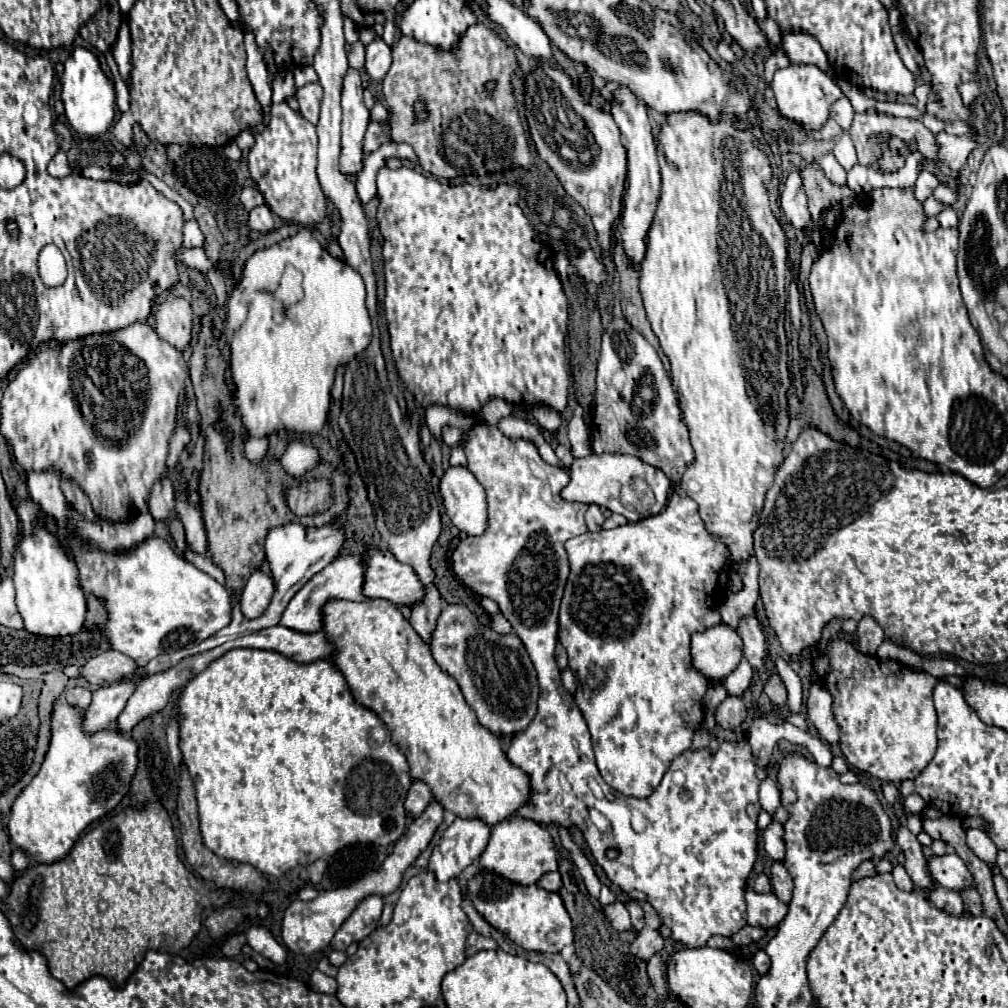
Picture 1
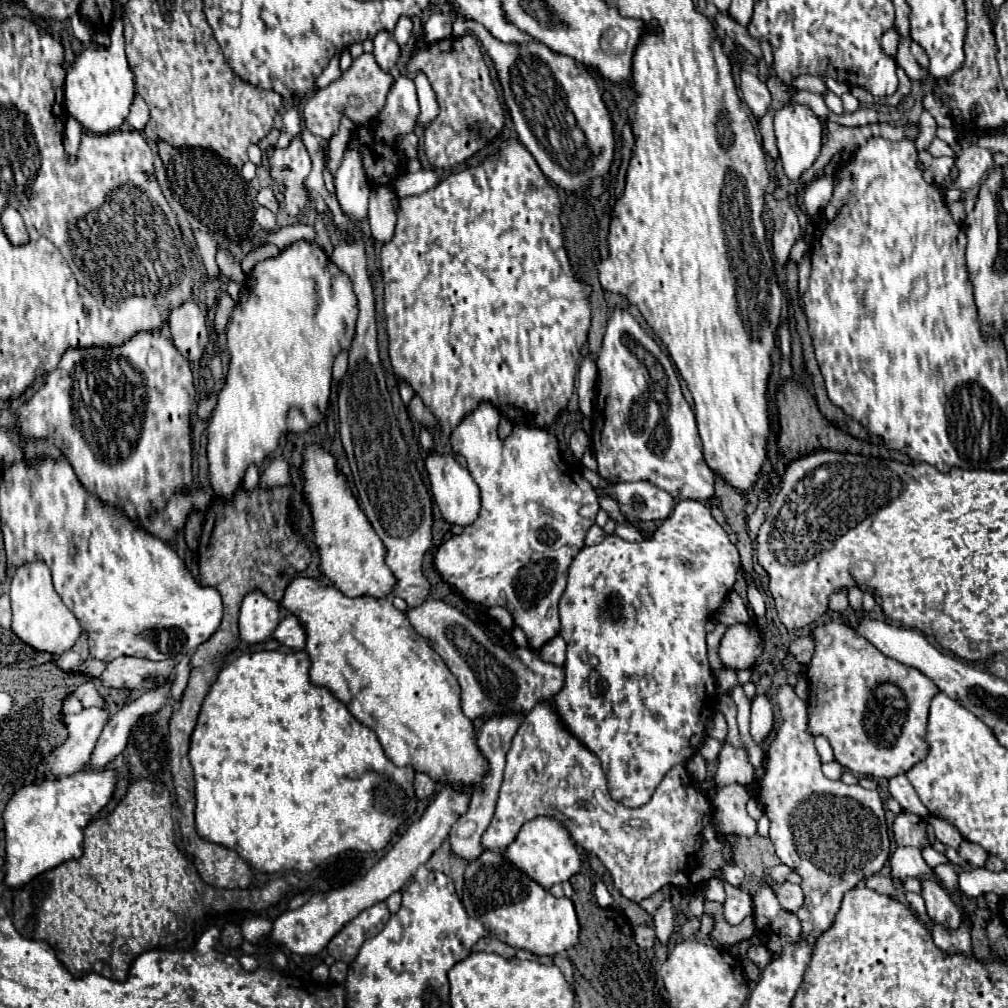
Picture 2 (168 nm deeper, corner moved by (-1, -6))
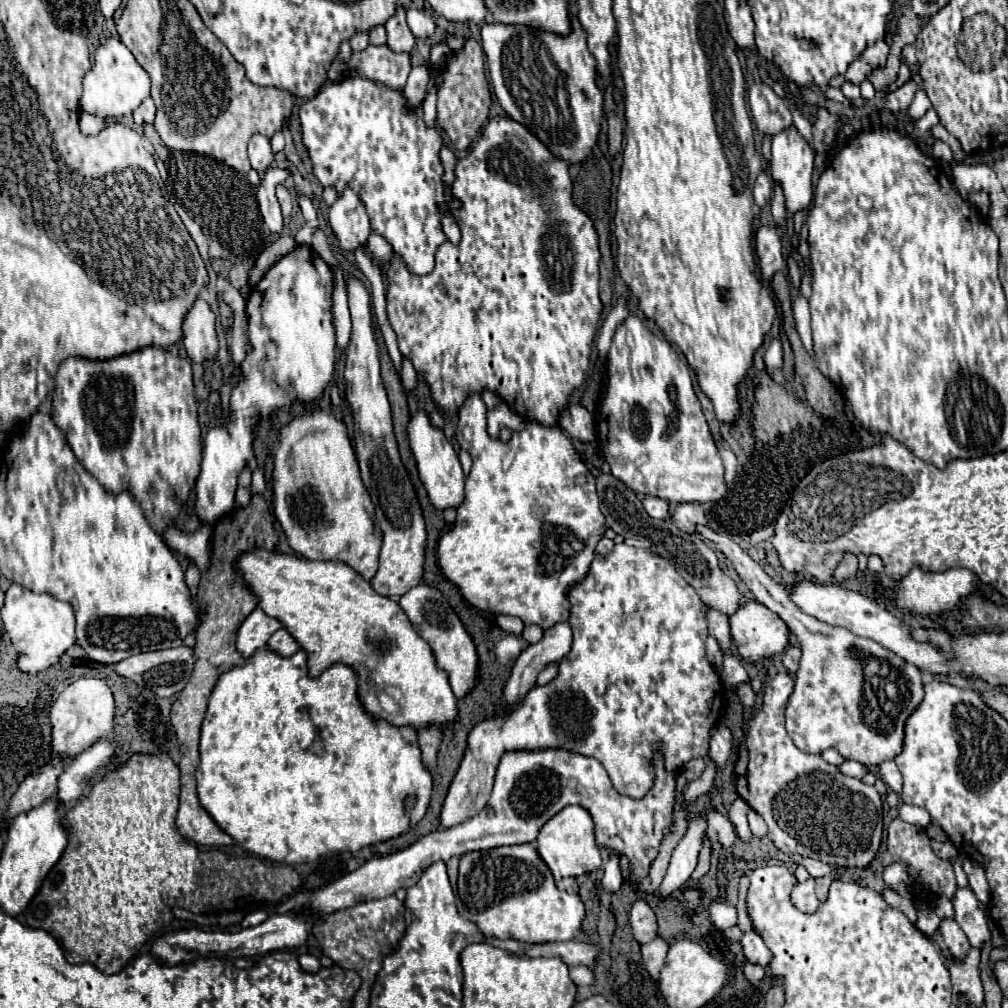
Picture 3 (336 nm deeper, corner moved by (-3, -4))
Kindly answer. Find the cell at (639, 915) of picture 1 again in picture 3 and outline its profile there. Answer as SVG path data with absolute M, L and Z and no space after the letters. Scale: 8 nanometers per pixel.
M657 936L653 942L641 946L643 964L645 964L649 976L651 976L655 982L659 980L659 972L661 972L661 966L663 966L663 962L665 962L667 950L669 950L669 944L667 944L663 938L659 938L659 936Z

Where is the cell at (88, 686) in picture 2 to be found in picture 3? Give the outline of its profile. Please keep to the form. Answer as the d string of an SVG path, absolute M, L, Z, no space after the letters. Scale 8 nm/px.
M81 678L77 682L73 682L71 686L65 688L65 692L59 694L59 698L55 700L55 704L49 712L49 720L53 726L53 750L51 750L51 754L53 756L63 754L65 758L61 760L61 764L69 764L85 748L95 744L99 738L107 736L109 732L113 732L113 726L115 726L113 718L115 718L113 692L105 680Z

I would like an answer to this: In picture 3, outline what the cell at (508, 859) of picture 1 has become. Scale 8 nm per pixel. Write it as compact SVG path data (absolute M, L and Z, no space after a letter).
M567 806L563 808L553 820L549 820L539 836L537 836L537 850L545 864L551 868L555 880L567 878L567 876L581 876L589 874L593 870L599 870L601 866L601 848L595 842L595 824L587 808L583 806Z

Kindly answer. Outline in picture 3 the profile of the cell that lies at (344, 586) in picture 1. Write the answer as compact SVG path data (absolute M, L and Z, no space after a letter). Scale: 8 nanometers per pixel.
M279 628L267 642L267 648L279 656L293 656L299 650L299 644L293 640L293 636L285 630Z

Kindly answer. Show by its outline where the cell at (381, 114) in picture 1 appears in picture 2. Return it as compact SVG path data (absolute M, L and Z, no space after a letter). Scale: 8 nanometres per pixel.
M363 54L363 56L353 60L351 68L347 72L343 72L343 76L339 80L335 80L329 86L313 92L305 100L305 108L303 108L305 124L311 130L311 134L321 136L323 140L329 140L333 136L333 132L339 128L339 120L343 114L349 116L357 126L369 124L383 110L387 92L391 90L391 84L393 84L391 74L379 70L373 54Z

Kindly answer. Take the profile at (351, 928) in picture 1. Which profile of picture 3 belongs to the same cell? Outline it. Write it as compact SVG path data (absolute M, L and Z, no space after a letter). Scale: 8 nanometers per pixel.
M395 894L379 898L379 900L361 902L351 908L333 912L329 916L319 918L311 926L311 934L321 944L323 954L329 956L341 968L355 970L361 976L363 994L367 994L371 990L373 980L375 980L377 972L381 970L383 958L389 956L397 948L405 930L407 930L407 924L405 924L405 916L403 916L403 902L397 900Z

